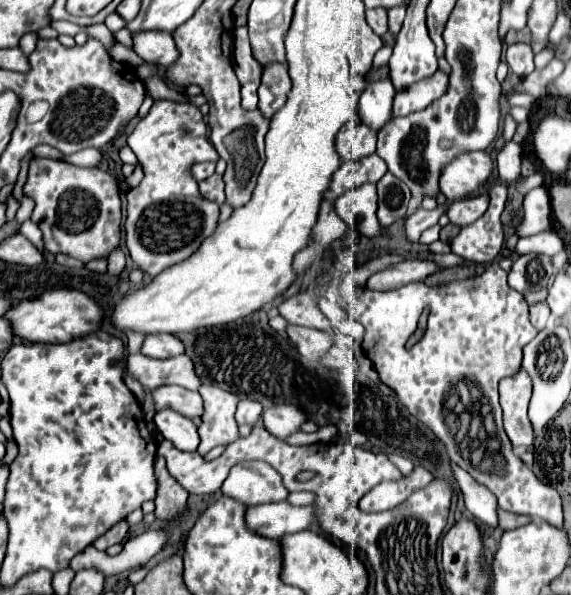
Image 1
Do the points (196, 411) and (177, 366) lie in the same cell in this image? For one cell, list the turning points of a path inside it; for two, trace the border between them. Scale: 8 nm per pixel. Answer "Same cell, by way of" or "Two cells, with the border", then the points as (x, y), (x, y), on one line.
Two cells, with the border (151, 392), (154, 389), (157, 389), (158, 387), (163, 387), (164, 385), (179, 385), (180, 387), (191, 389), (192, 391), (199, 391)

